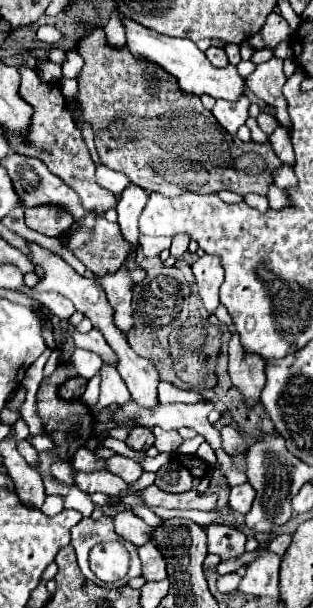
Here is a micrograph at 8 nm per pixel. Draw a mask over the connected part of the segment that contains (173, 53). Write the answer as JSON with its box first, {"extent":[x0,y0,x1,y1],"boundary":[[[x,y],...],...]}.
{"extent":[124,19,246,101],"boundary":[[[124,19],[124,25],[126,25],[126,47],[136,57],[144,57],[144,59],[154,61],[156,65],[164,67],[164,71],[168,71],[170,75],[174,75],[180,81],[182,91],[194,93],[194,95],[210,95],[214,99],[226,99],[226,101],[236,101],[244,95],[246,81],[238,75],[236,67],[228,65],[224,69],[216,69],[212,63],[208,63],[206,55],[196,47],[194,41],[166,37],[156,31],[148,31],[146,27],[132,23],[132,19]]]}

